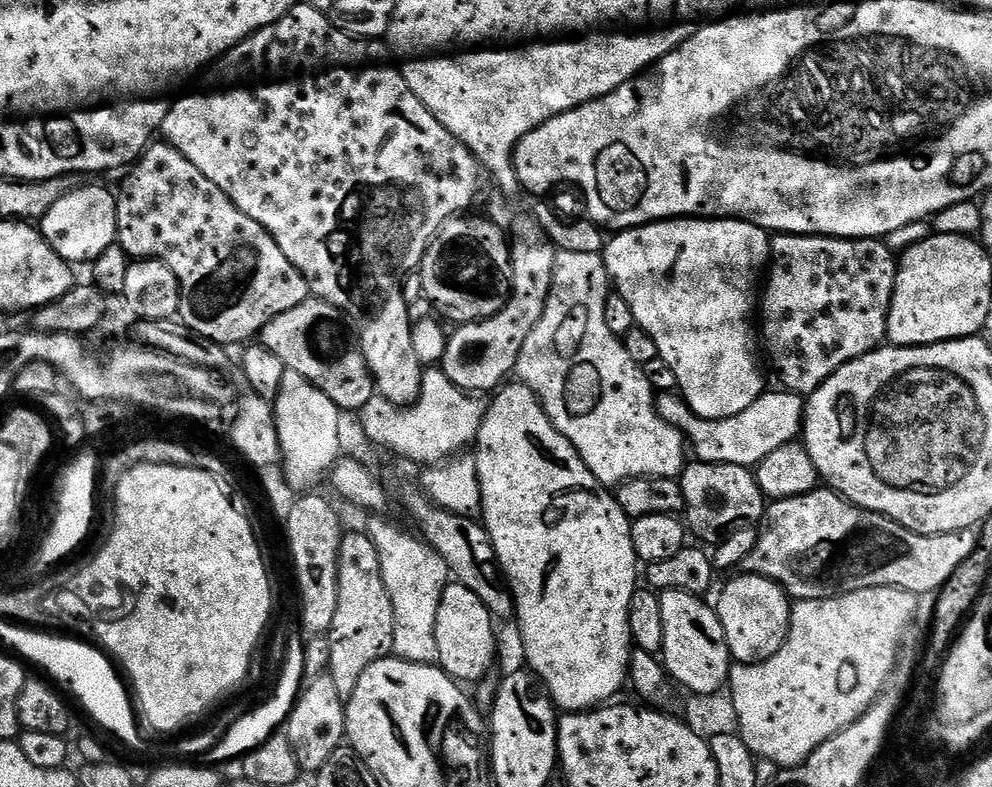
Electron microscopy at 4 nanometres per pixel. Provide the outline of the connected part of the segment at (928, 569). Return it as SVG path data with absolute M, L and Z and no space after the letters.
M818 486L814 491L794 498L773 500L767 505L761 531L756 537L754 550L744 559L742 568L753 576L764 576L782 586L793 601L829 600L845 596L854 590L867 588L901 588L907 592L935 594L940 587L974 554L976 549L976 528L957 532L939 532L933 536L919 536L894 522L888 516L864 509L845 500L839 492L827 486Z

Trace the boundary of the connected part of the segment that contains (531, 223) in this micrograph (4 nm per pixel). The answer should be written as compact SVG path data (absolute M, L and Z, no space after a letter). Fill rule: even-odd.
M531 215L516 218L510 231L512 250L512 296L498 314L482 322L461 324L454 338L448 340L442 370L454 386L469 394L491 393L513 375L518 354L530 338L530 330L538 326L542 310L550 298L557 248L552 245L539 222Z

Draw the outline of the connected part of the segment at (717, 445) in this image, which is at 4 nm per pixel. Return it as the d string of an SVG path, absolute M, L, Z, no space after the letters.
M766 390L742 414L725 420L704 420L696 416L679 395L660 394L655 397L656 413L670 426L683 432L697 461L702 464L743 464L755 466L766 454L774 454L778 446L793 443L804 427L805 397L783 390Z

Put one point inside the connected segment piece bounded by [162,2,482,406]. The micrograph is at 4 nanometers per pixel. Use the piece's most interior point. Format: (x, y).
(316, 135)

